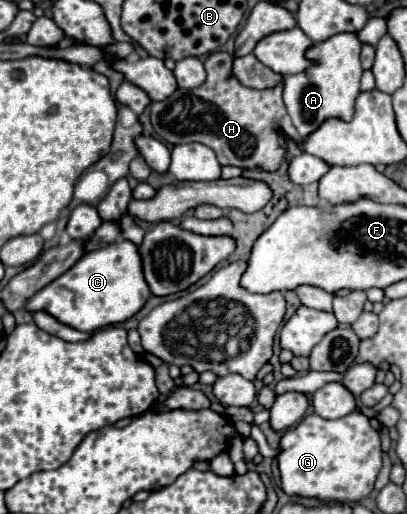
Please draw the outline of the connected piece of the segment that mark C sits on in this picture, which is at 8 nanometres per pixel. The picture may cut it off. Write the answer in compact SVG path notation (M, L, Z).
M123 239L85 253L69 271L27 299L25 311L45 311L73 329L93 333L101 327L133 317L149 297L151 291L143 279L137 245Z

